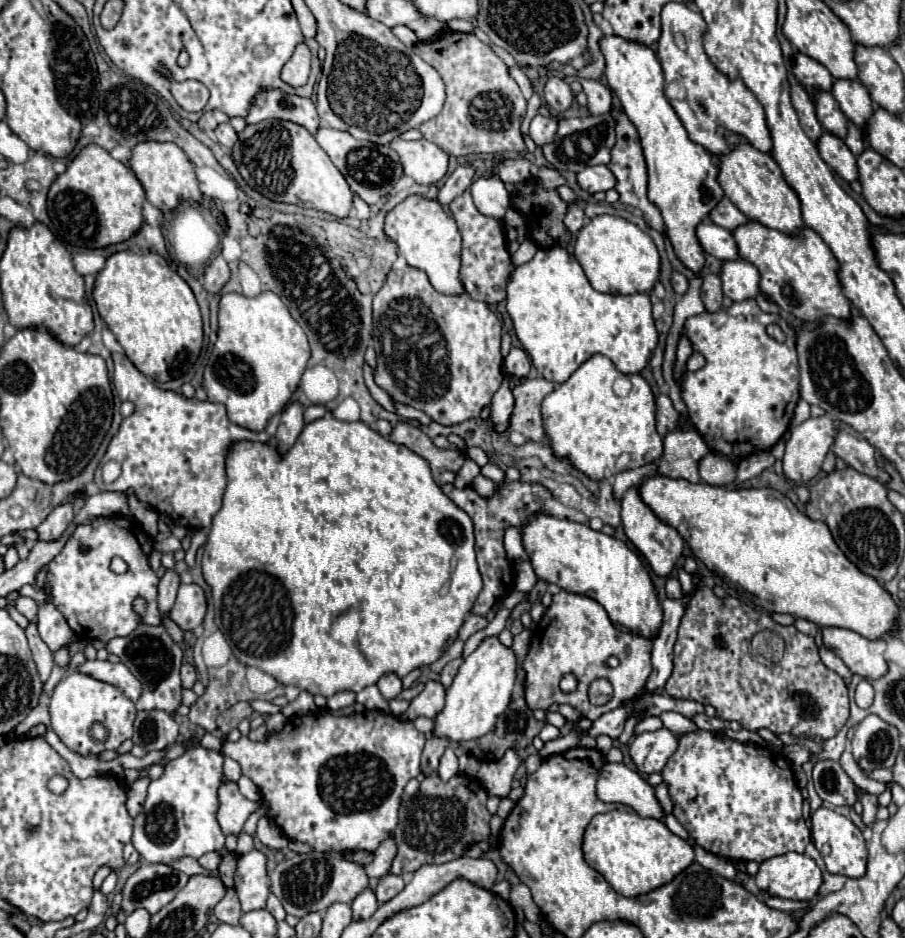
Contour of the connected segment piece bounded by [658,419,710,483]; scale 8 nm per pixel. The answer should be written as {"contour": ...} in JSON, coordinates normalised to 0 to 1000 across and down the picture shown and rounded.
{"contour":[[[754,447],[754,457],[743,459],[734,466],[734,485],[727,491],[727,504],[771,515],[771,491],[783,482],[785,479],[773,462],[762,457]]]}

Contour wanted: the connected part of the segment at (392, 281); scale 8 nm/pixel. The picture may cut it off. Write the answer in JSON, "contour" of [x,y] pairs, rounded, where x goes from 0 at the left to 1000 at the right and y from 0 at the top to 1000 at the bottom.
{"contour":[[[444,285],[429,291],[424,306],[413,317],[413,355],[411,370],[418,378],[418,391],[413,406],[438,428],[455,432],[469,438],[473,445],[488,453],[504,453],[515,447],[528,445],[533,434],[541,430],[550,417],[552,400],[552,355],[555,346],[546,332],[533,323],[519,319],[519,314],[491,314],[484,312],[469,289],[457,285]]]}

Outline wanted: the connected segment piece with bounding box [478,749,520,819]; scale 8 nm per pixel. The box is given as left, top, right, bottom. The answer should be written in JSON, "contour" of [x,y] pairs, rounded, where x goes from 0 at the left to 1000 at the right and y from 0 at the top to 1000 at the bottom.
{"contour":[[[561,799],[561,803],[557,803],[555,809],[550,811],[544,811],[544,813],[535,813],[528,828],[533,833],[533,837],[537,839],[539,848],[550,848],[550,850],[557,850],[555,854],[555,862],[550,862],[550,869],[555,873],[559,873],[568,860],[568,856],[561,852],[561,845],[566,841],[566,830],[568,830],[568,824],[570,820],[575,818],[575,807],[572,807],[572,801],[568,799]]]}

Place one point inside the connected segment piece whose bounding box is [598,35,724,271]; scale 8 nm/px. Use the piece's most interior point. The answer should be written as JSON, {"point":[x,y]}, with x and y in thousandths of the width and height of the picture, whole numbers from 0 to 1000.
{"point":[754,193]}

